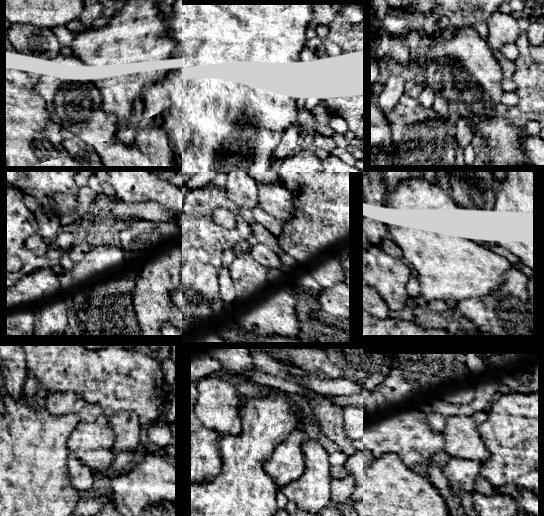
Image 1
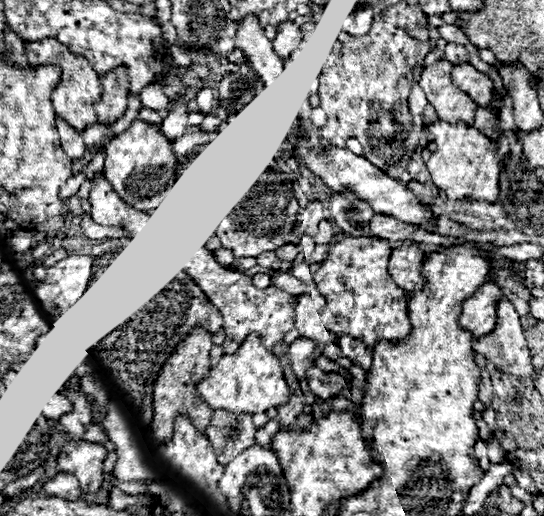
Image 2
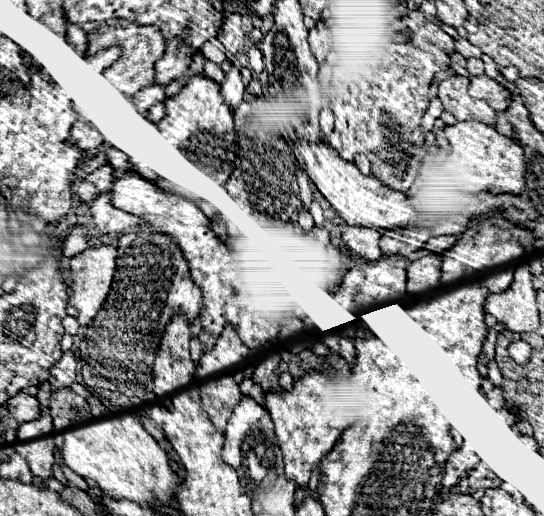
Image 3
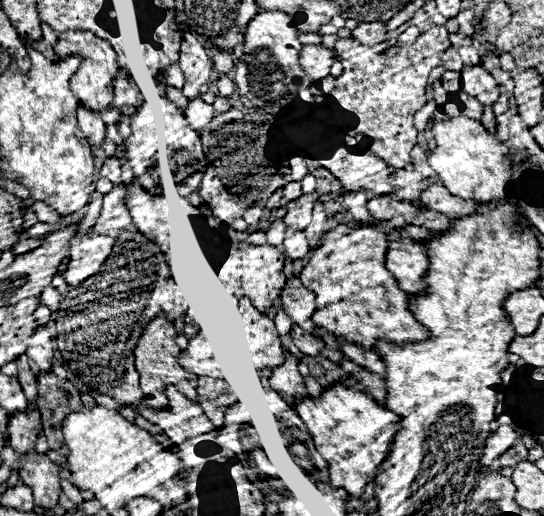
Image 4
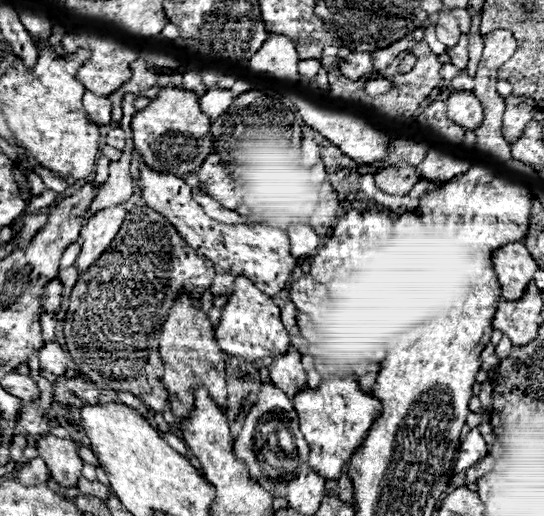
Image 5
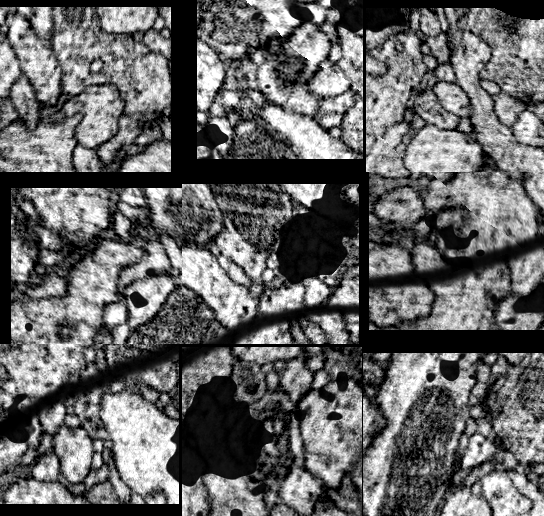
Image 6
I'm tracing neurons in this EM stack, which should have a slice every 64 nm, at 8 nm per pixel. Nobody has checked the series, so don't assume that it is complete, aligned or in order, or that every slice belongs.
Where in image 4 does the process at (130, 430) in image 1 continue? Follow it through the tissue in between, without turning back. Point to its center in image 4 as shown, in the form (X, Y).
(126, 90)

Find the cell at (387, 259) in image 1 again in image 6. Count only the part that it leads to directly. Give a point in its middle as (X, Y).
(76, 452)

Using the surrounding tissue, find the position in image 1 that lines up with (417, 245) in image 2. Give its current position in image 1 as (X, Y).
(222, 378)

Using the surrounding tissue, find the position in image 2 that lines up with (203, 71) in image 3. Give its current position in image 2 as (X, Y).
(140, 118)

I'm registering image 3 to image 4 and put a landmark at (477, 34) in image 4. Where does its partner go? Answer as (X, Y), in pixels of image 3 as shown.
(483, 43)

